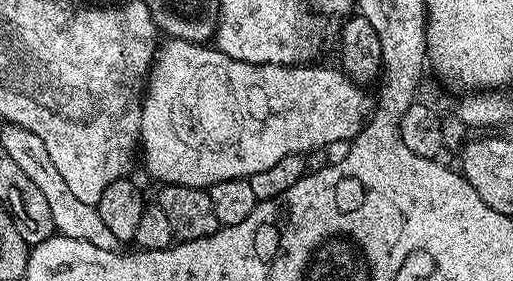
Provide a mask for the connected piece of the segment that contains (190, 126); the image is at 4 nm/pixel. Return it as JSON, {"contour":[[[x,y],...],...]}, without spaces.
{"contour":[[[165,39],[156,49],[152,57],[152,66],[148,70],[148,78],[144,90],[144,113],[142,114],[142,126],[140,127],[140,144],[142,156],[144,152],[144,168],[160,180],[161,185],[181,184],[191,188],[208,190],[212,184],[224,182],[226,179],[242,179],[258,174],[258,170],[270,170],[274,162],[282,162],[282,158],[307,154],[312,149],[325,149],[330,142],[339,139],[351,141],[360,133],[360,129],[366,123],[366,116],[360,113],[359,83],[344,75],[339,67],[334,68],[308,68],[312,66],[292,67],[286,64],[251,64],[250,62],[238,62],[234,58],[224,56],[215,46],[207,43],[193,44],[191,40]]]}

